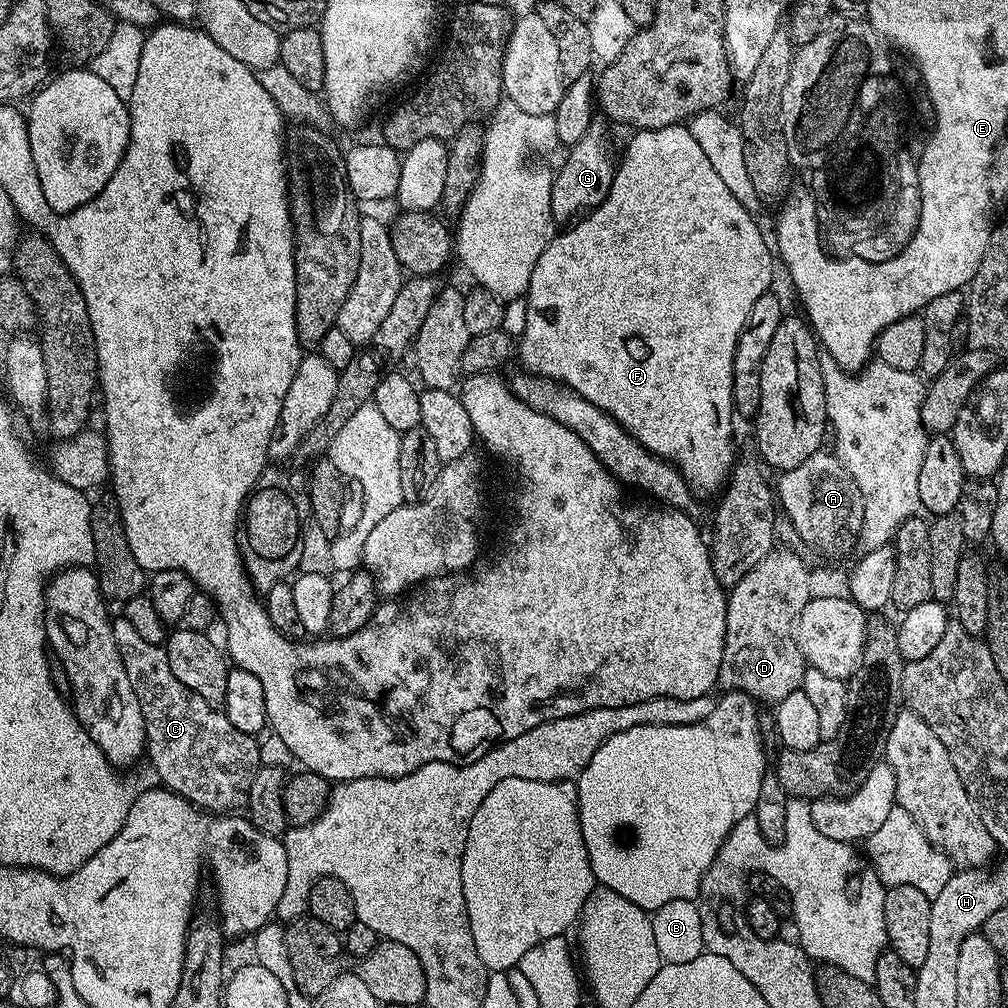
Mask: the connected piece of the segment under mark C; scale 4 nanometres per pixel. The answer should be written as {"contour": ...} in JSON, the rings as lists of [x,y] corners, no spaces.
{"contour":[[[123,614],[112,620],[112,633],[114,642],[118,642],[118,654],[122,654],[122,666],[130,678],[130,686],[134,686],[134,694],[138,694],[138,706],[142,706],[146,760],[152,763],[160,779],[157,781],[197,808],[212,814],[232,814],[247,809],[254,774],[262,767],[257,737],[238,730],[238,726],[233,726],[219,707],[207,704],[201,696],[182,686],[182,682],[174,678],[174,670],[170,670],[167,647],[146,642],[146,638],[140,637],[134,626],[126,622]]]}

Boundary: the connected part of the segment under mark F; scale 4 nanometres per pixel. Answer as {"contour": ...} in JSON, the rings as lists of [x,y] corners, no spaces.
{"contour":[[[671,124],[665,128],[645,128],[637,131],[633,136],[636,137],[624,148],[624,157],[621,160],[619,157],[618,163],[615,165],[616,173],[614,174],[614,182],[610,186],[610,194],[606,194],[606,198],[598,207],[591,209],[587,215],[577,219],[571,226],[565,227],[568,228],[565,232],[564,229],[557,231],[556,235],[552,237],[552,241],[546,246],[546,250],[542,250],[542,258],[538,258],[537,264],[534,265],[534,270],[530,274],[530,286],[526,293],[528,301],[526,330],[518,338],[518,360],[520,356],[521,362],[524,363],[521,365],[527,371],[571,388],[579,396],[586,398],[586,402],[598,406],[598,410],[602,410],[606,414],[613,416],[623,428],[627,428],[628,432],[647,452],[653,452],[660,459],[667,460],[670,464],[675,464],[676,469],[684,475],[684,480],[688,483],[693,493],[719,493],[722,485],[727,481],[730,469],[734,463],[734,455],[732,456],[732,420],[734,421],[734,409],[732,407],[732,363],[734,362],[734,354],[736,353],[736,340],[750,318],[750,310],[754,310],[754,302],[758,302],[758,298],[762,298],[762,294],[773,287],[771,284],[774,252],[770,247],[769,241],[768,244],[764,241],[764,236],[760,233],[759,226],[756,225],[758,223],[757,217],[751,216],[742,206],[742,202],[738,202],[738,198],[734,198],[734,194],[730,194],[730,190],[726,190],[726,182],[722,182],[722,178],[718,178],[714,166],[710,166],[710,158],[706,158],[706,154],[702,151],[702,146],[698,146],[698,138],[694,138],[694,134],[689,128],[684,124]]]}

